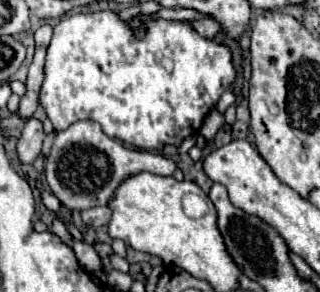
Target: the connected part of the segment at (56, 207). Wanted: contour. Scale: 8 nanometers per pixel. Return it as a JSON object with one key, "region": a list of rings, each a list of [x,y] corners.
{"region":[[[37,182],[37,186],[39,186],[39,190],[41,190],[41,198],[43,198],[43,204],[51,210],[51,212],[55,212],[55,214],[59,214],[61,212],[61,202],[51,194],[51,192],[45,192],[43,190],[43,186]]]}

